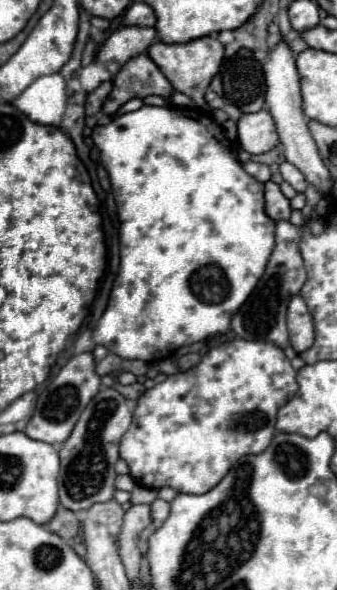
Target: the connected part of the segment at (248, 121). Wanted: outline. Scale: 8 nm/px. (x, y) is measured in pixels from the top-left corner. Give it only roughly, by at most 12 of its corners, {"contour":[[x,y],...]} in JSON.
{"contour":[[268,109],[242,115],[238,141],[250,155],[278,145]]}

